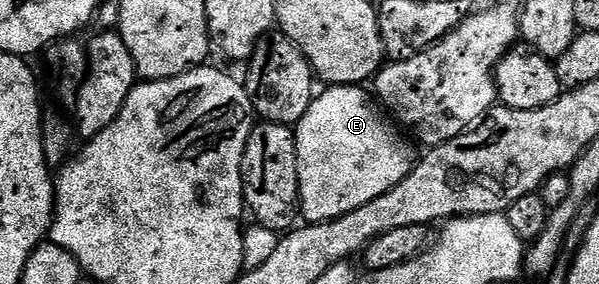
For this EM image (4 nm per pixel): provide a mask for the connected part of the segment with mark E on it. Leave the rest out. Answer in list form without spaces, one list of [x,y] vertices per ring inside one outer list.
[[[361,85],[330,86],[315,97],[308,112],[304,112],[302,119],[296,123],[294,139],[298,157],[298,204],[301,217],[307,223],[331,222],[333,218],[344,216],[368,204],[368,200],[384,196],[384,192],[396,188],[396,184],[400,184],[400,180],[414,170],[416,153],[410,147],[411,139],[387,117],[381,105],[362,90],[365,89]]]

